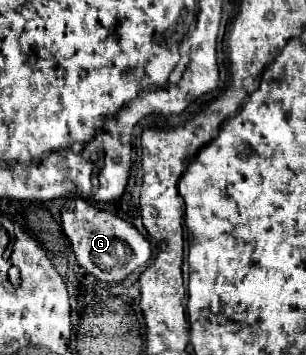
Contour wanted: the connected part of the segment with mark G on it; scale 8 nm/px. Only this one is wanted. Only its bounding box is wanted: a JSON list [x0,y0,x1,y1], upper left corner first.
[62,198,152,282]

